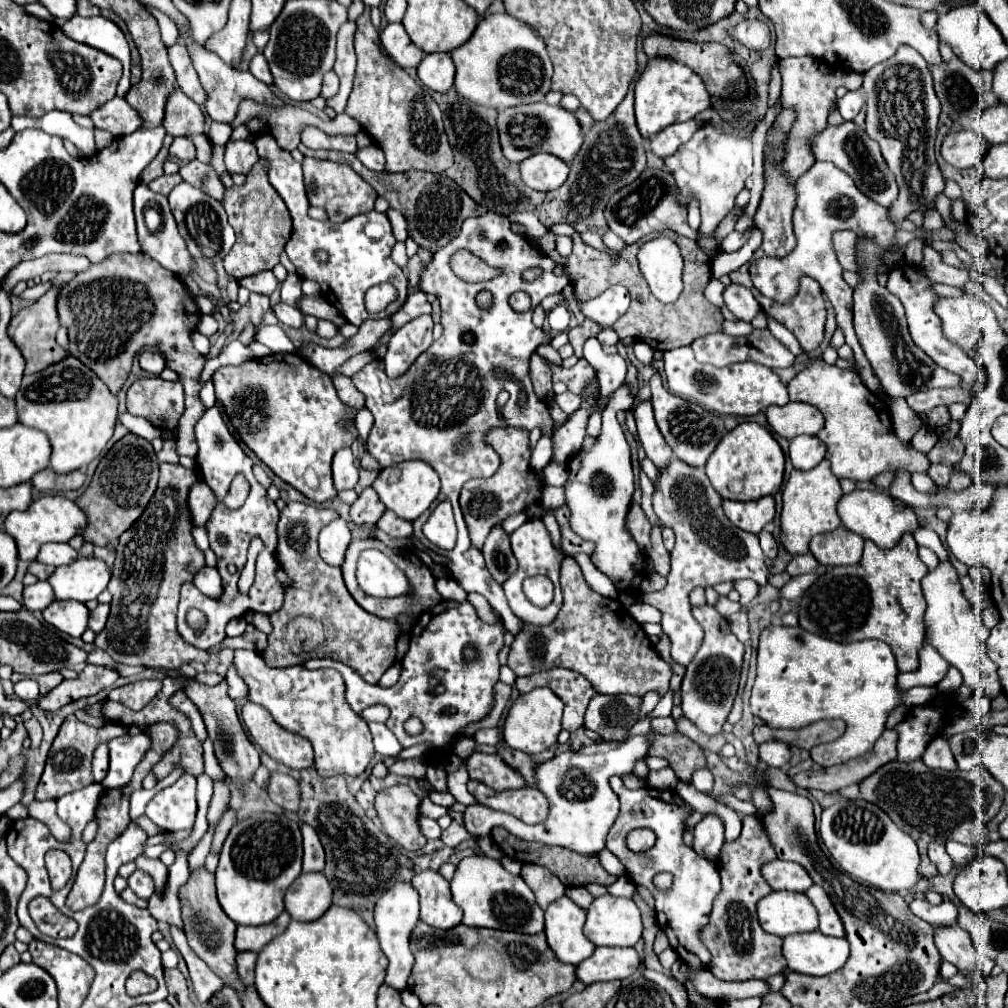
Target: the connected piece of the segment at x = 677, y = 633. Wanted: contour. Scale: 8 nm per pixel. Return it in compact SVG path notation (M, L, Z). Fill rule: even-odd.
M671 459L659 477L659 489L653 493L653 511L663 525L675 531L675 547L671 551L671 571L663 591L645 593L643 601L661 611L663 633L671 639L671 657L689 665L703 641L703 629L693 621L689 593L695 587L711 587L721 581L753 579L757 585L767 585L765 555L759 547L759 537L737 529L721 509L721 495L715 493L705 469L693 469L683 461Z

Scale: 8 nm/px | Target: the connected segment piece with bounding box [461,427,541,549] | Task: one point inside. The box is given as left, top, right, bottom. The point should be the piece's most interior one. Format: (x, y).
(485, 502)

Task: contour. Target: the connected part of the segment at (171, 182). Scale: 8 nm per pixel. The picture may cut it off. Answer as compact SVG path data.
M175 173L175 175L161 175L161 177L157 177L157 179L153 179L153 181L149 183L149 189L157 191L157 193L161 193L161 195L169 195L171 189L173 189L175 185L179 185L181 181L183 181L183 179L181 179L179 173Z

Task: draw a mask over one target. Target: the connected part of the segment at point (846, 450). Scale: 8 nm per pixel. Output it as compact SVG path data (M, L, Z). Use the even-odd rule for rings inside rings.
M813 361L801 373L797 373L787 385L791 401L803 401L817 407L825 417L825 429L817 437L825 443L825 459L831 463L831 471L837 477L851 481L871 481L883 471L903 469L909 473L926 472L931 463L925 453L915 451L911 443L901 441L889 421L887 403L871 393L851 371L827 365L825 361Z

